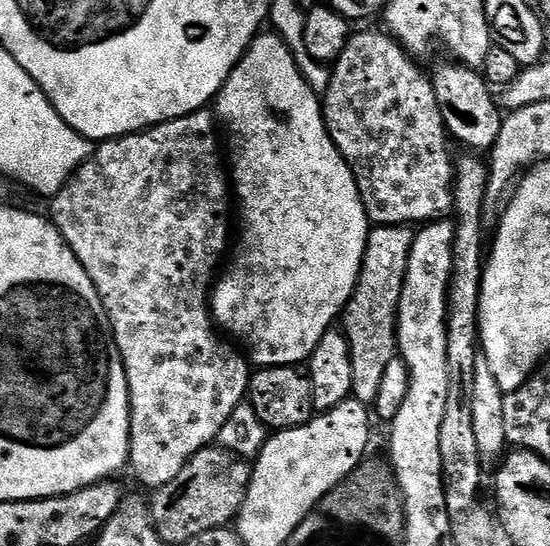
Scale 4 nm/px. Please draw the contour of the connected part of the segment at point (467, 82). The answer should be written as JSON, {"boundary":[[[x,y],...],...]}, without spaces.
{"boundary":[[[463,62],[451,63],[442,65],[432,80],[444,127],[455,143],[457,140],[458,143],[465,144],[468,147],[465,149],[476,154],[487,153],[496,145],[500,133],[502,112],[498,107],[497,97],[496,100],[492,97],[493,89],[477,69],[469,68]]]}

